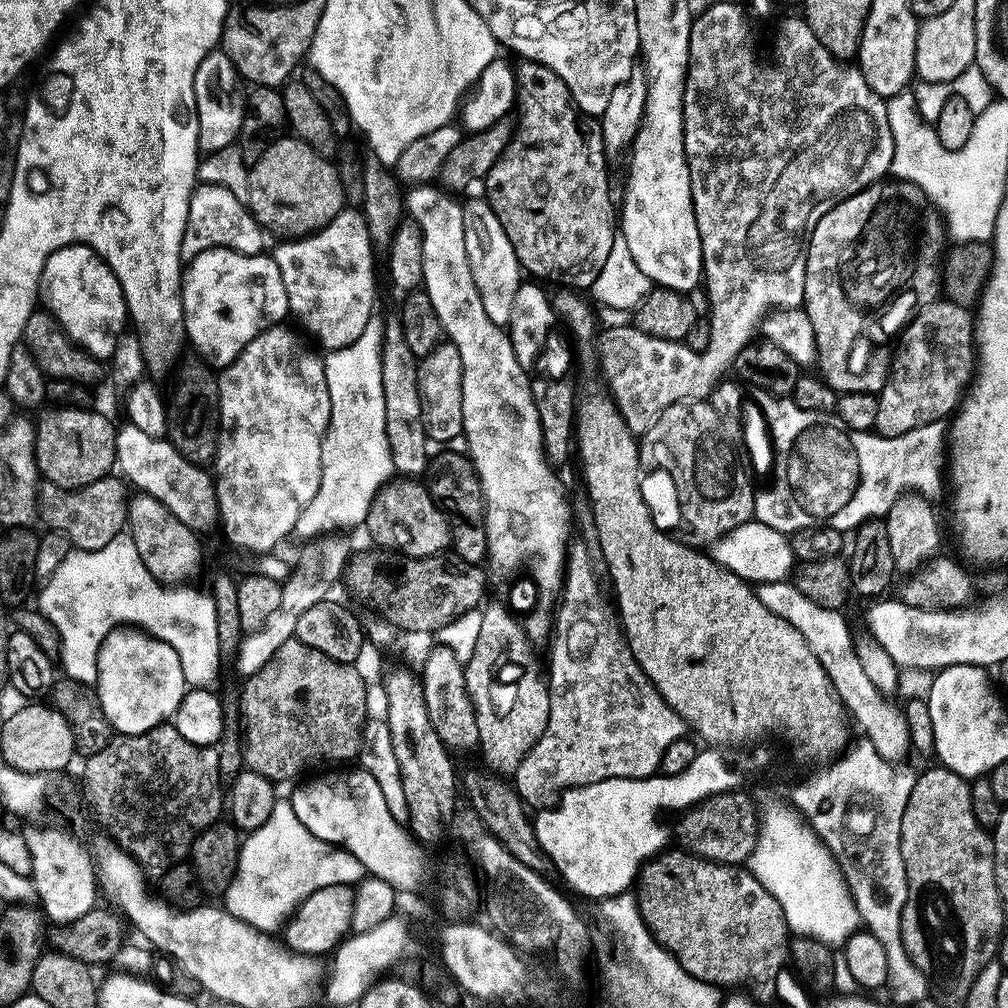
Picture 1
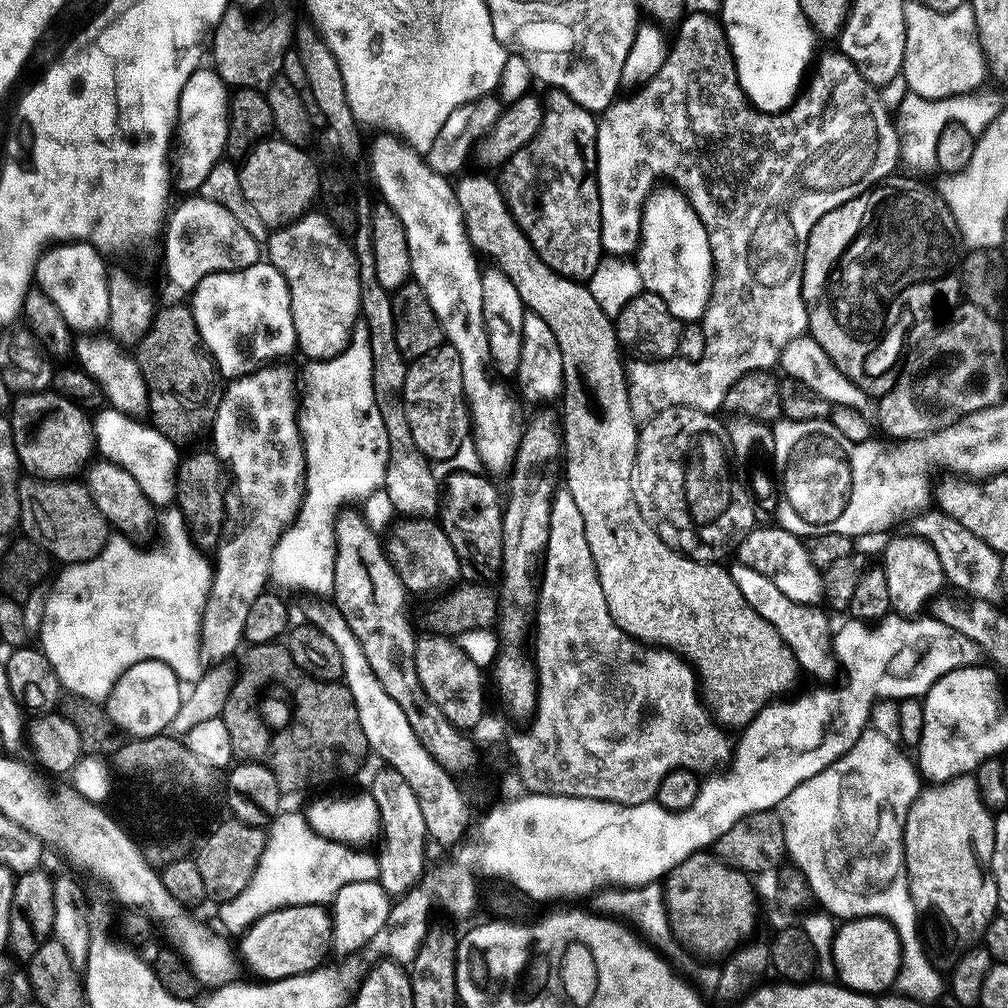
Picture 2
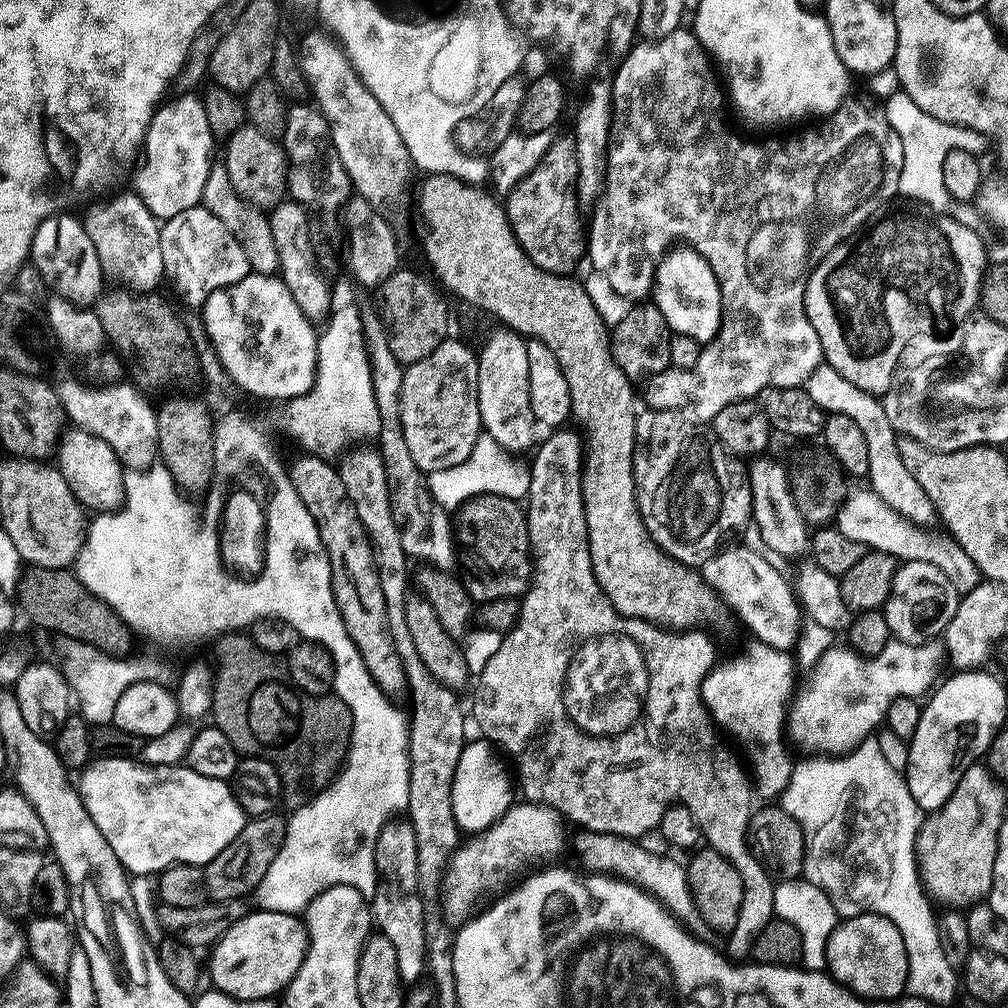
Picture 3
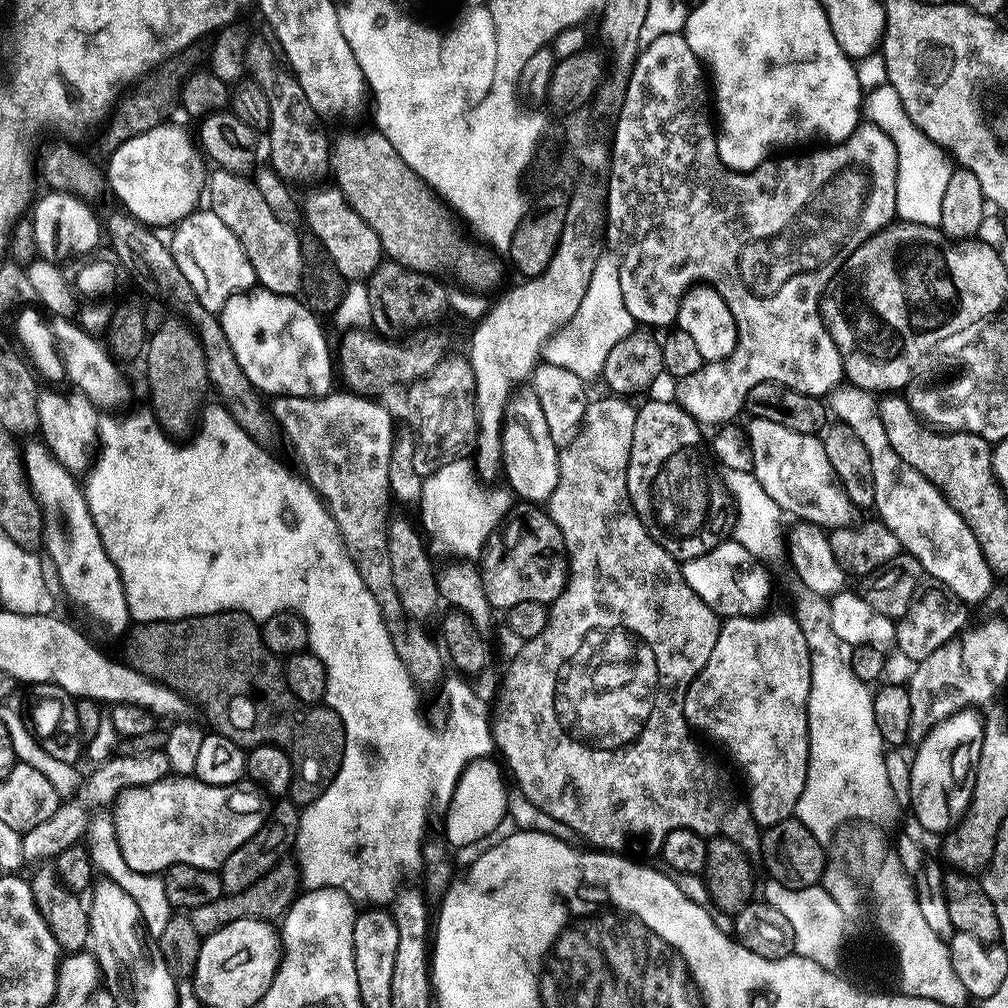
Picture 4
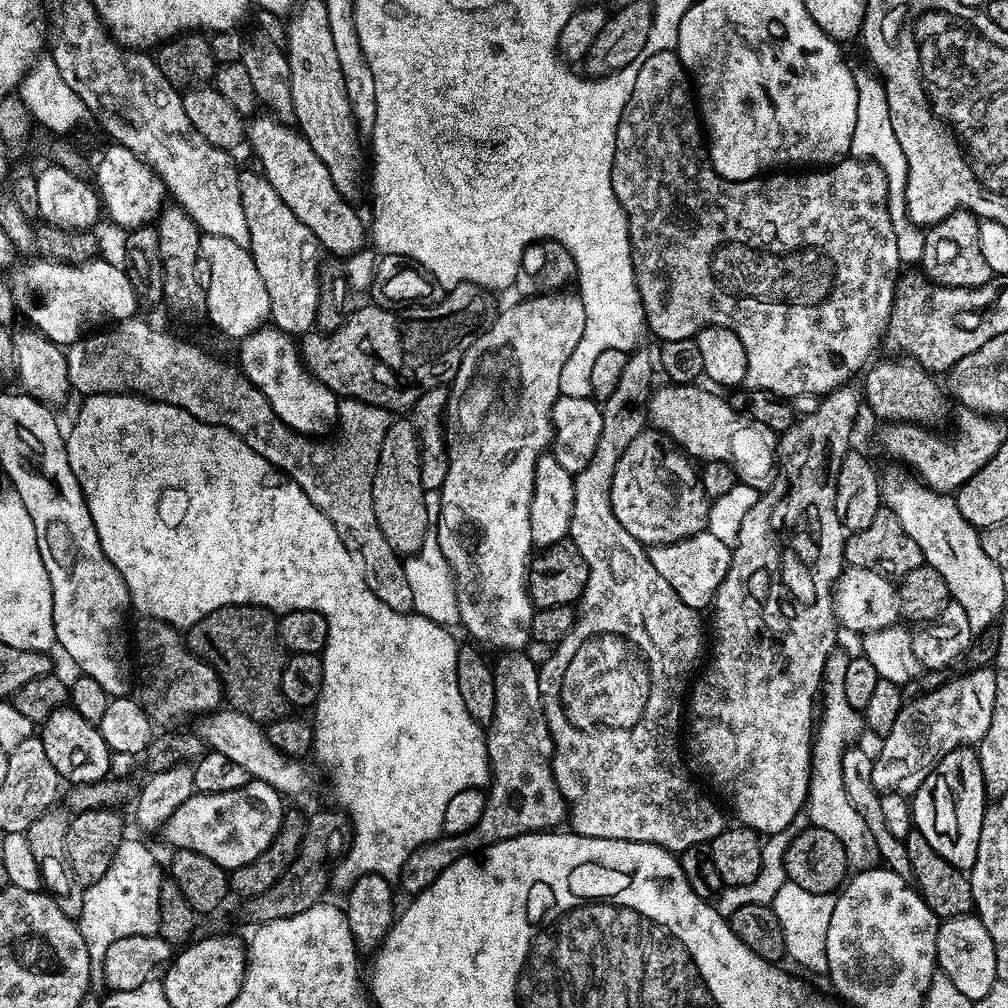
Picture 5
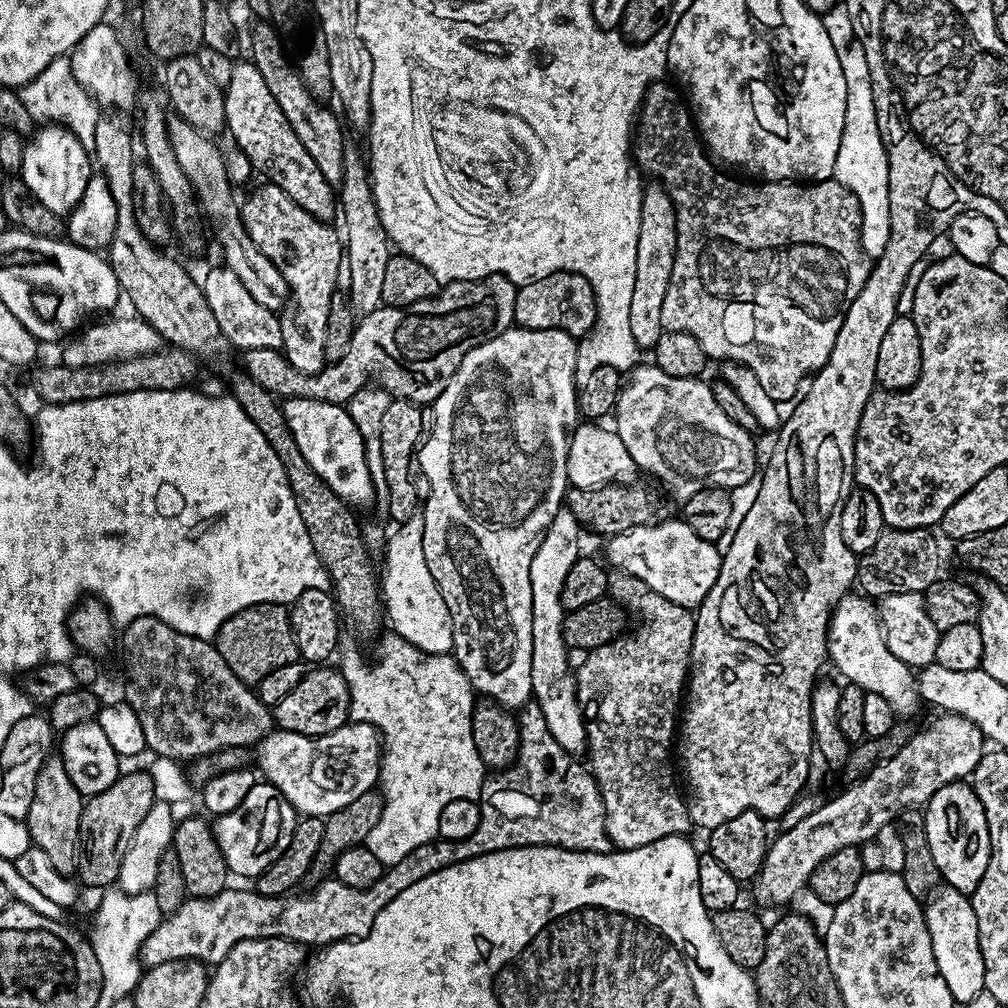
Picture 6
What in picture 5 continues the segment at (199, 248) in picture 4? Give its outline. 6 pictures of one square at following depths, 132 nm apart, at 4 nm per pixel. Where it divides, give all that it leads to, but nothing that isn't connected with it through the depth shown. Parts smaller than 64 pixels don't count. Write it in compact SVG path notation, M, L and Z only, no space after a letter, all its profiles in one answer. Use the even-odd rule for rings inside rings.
M201 235L200 255L206 265L207 319L212 320L213 326L233 336L236 342L265 327L272 314L270 294L266 294L266 282L262 282L262 274L254 266L252 253L238 246L238 242L230 242L230 238Z

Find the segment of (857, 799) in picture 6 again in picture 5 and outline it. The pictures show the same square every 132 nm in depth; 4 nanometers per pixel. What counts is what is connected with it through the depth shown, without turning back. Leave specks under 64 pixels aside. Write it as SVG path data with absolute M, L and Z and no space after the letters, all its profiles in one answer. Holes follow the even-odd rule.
M979 667L966 671L965 676L956 676L945 682L941 688L920 696L917 700L910 699L903 705L893 729L888 736L883 737L880 753L875 753L874 786L883 794L899 792L905 797L911 797L926 782L926 778L936 768L937 762L954 751L955 748L979 745L980 739L990 730L990 714L994 714L994 690L996 689L996 674L991 667Z

